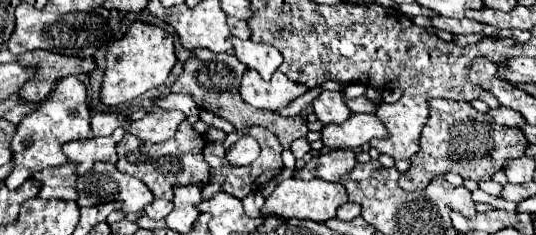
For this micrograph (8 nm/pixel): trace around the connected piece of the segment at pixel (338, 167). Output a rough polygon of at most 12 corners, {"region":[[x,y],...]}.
{"region":[[325,151],[295,179],[339,181],[355,167],[353,151]]}

